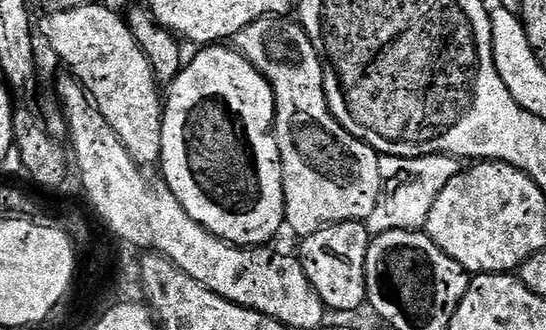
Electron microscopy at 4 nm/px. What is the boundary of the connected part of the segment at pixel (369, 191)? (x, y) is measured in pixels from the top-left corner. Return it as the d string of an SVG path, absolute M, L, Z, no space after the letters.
M262 17L257 19L249 27L245 27L233 38L234 49L242 55L249 63L253 63L253 67L257 67L257 71L261 71L261 75L265 75L265 79L273 87L275 95L275 138L277 139L277 147L281 151L281 171L283 172L283 194L285 195L285 225L289 230L292 229L299 239L313 235L317 231L321 231L330 225L345 223L346 221L366 222L369 215L373 215L373 207L377 207L380 195L383 194L383 180L381 179L381 167L379 166L380 154L377 153L371 145L356 137L346 124L342 125L337 118L331 114L331 105L327 102L327 81L323 78L323 69L325 71L325 61L321 56L320 46L316 45L312 40L312 34L302 29L297 22L291 21L287 17Z

